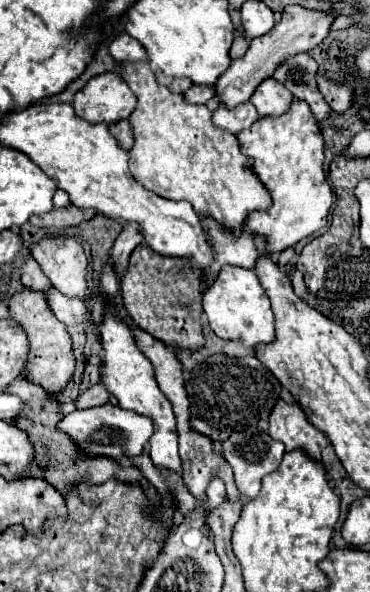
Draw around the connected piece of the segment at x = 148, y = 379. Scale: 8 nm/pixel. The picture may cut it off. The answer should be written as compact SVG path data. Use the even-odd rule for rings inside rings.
M108 312L104 314L102 324L100 324L100 336L102 336L102 348L106 352L102 358L102 384L118 398L124 410L132 410L132 412L152 418L154 434L150 438L150 458L156 468L162 466L166 470L180 474L182 462L178 454L178 434L176 434L176 420L172 414L172 404L168 402L164 392L158 388L152 364L136 348L128 326L114 314L108 314Z

